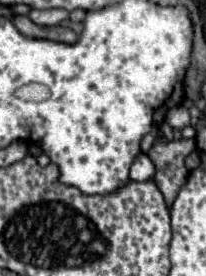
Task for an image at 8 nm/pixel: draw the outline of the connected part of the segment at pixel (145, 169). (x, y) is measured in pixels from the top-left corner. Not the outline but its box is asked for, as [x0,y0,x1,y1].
[129,154,155,180]

